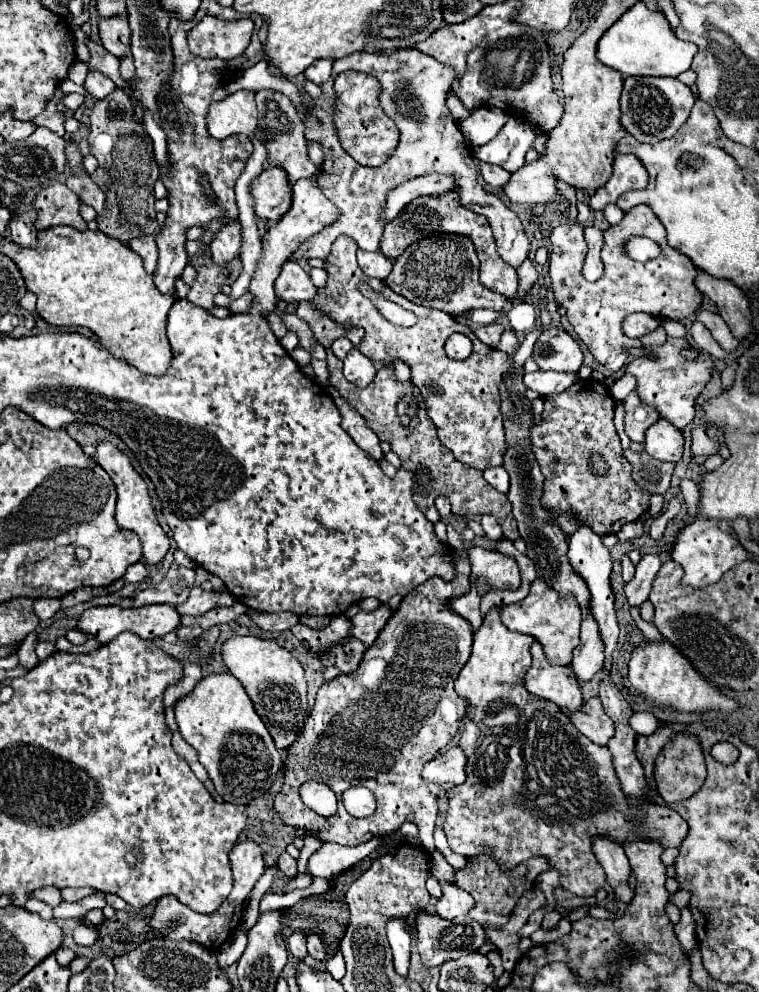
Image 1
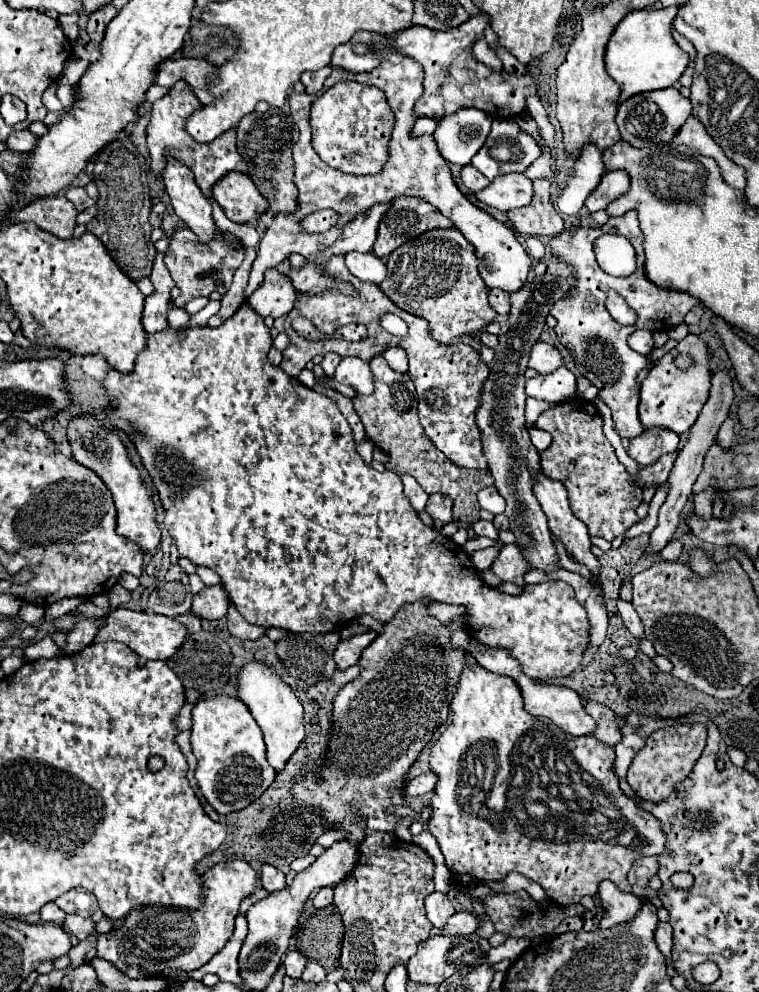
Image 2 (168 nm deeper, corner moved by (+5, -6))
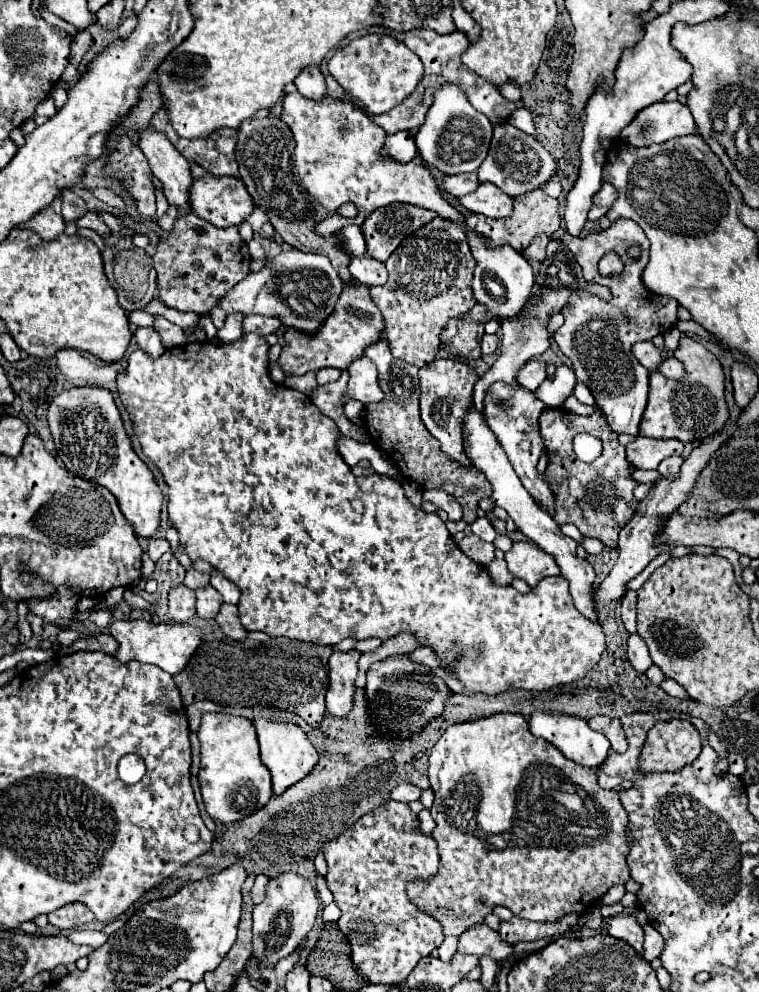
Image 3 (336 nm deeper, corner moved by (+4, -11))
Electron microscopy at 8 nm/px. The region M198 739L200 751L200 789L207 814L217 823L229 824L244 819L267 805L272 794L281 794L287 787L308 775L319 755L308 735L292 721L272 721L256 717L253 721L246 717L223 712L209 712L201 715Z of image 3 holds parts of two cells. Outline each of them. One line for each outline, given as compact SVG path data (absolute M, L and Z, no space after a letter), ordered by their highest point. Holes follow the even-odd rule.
M223 712L201 715L198 739L200 751L200 789L207 814L217 823L244 819L267 805L273 794L270 771L262 764L259 741L253 721Z
M256 717L253 719L253 725L257 732L262 764L271 774L273 794L281 794L286 791L287 787L295 785L303 776L308 775L311 768L314 768L314 764L318 763L318 751L308 739L308 735L296 723Z

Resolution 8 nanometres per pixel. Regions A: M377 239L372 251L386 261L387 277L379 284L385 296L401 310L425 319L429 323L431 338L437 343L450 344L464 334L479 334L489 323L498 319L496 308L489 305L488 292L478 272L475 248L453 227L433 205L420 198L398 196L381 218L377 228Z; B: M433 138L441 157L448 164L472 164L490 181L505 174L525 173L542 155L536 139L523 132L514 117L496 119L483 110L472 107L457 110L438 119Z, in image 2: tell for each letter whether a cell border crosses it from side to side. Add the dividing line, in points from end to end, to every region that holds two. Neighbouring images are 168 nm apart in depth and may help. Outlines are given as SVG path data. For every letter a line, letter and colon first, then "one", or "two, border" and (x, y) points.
A: two, border (452, 227), (427, 229), (410, 240), (404, 241), (386, 260)
B: two, border (493, 118), (482, 146), (470, 159), (470, 163)

